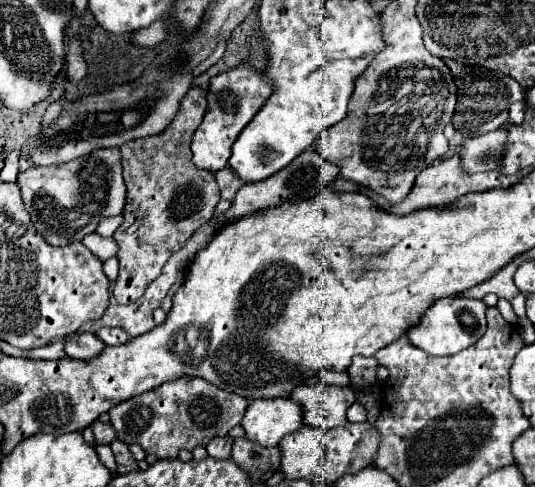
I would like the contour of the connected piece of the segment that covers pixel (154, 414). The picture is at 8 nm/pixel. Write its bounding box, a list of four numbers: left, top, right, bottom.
[109,376,249,458]

